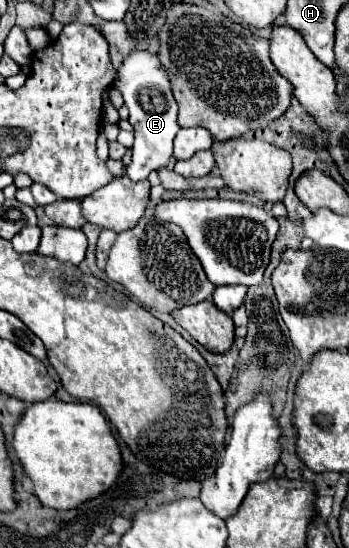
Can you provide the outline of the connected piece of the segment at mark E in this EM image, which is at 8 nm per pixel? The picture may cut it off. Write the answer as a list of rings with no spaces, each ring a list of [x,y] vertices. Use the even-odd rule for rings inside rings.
[[[136,51],[128,59],[124,59],[118,69],[118,77],[114,87],[122,93],[124,103],[130,109],[130,125],[134,127],[134,147],[132,147],[132,163],[126,169],[126,175],[134,181],[142,181],[150,175],[150,171],[164,169],[172,157],[172,141],[180,131],[178,125],[178,105],[172,97],[172,89],[168,83],[168,75],[160,67],[158,55],[148,51]]]

